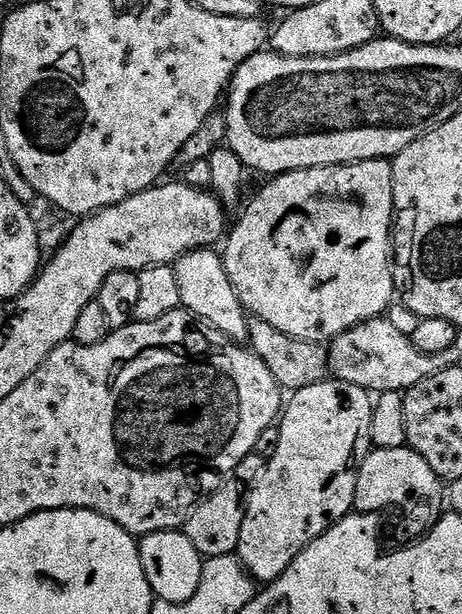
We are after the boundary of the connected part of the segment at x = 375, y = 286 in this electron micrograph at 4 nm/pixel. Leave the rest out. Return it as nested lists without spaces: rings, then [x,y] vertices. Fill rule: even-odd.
[[[387,159],[360,160],[356,164],[331,164],[328,168],[303,168],[297,172],[284,172],[281,176],[269,179],[268,184],[239,213],[240,221],[236,229],[227,233],[222,244],[224,269],[244,304],[245,312],[257,320],[270,322],[274,330],[282,330],[282,334],[290,334],[290,338],[310,340],[313,342],[331,342],[346,330],[383,317],[394,303],[396,282],[394,279],[394,213],[392,211],[392,166]]]

